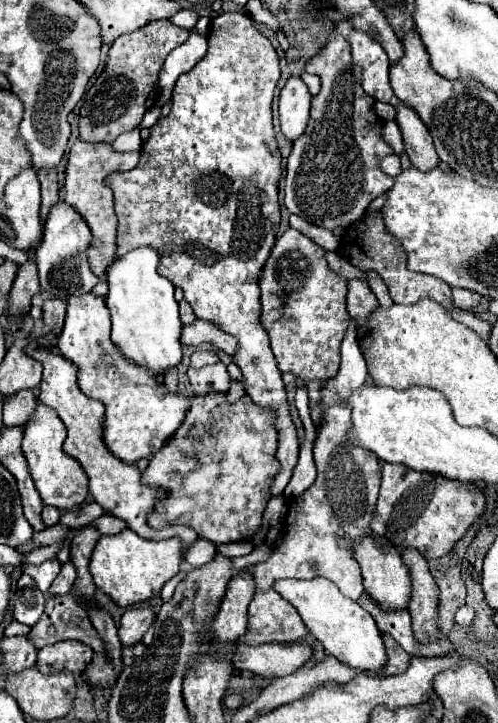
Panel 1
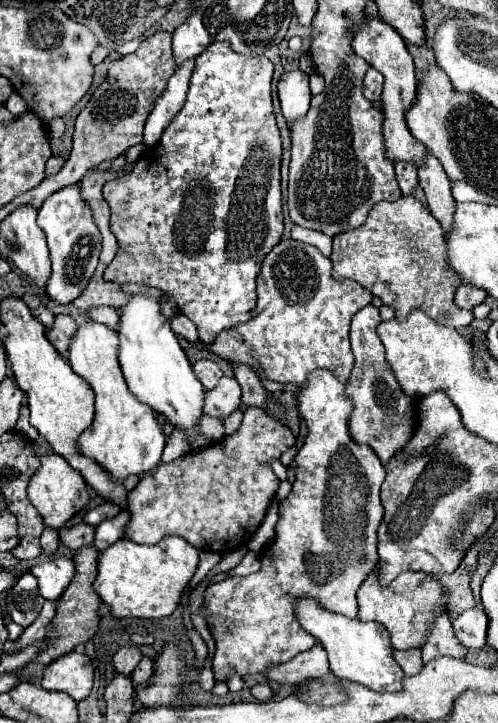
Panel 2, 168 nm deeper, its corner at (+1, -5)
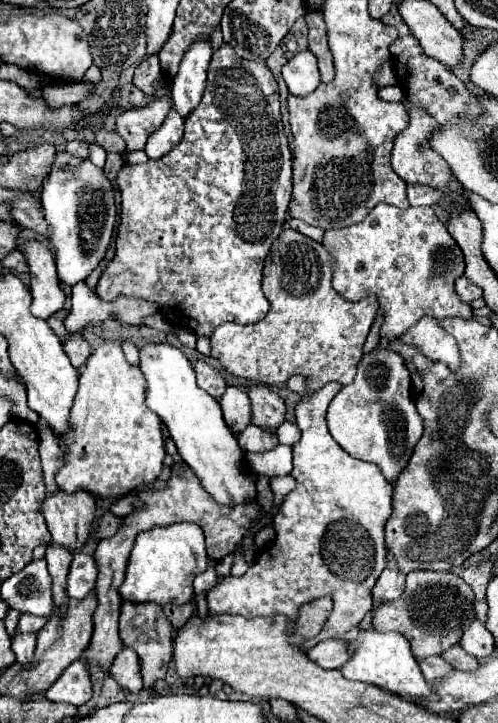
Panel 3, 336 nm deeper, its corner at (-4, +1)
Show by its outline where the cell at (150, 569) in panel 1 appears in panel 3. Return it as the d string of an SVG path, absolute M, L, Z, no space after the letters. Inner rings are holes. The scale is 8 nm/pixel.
M171 524L167 528L153 528L139 532L131 558L127 564L125 582L119 588L123 600L129 602L157 602L165 604L187 604L193 598L193 580L205 572L209 558L205 552L203 530L197 524Z

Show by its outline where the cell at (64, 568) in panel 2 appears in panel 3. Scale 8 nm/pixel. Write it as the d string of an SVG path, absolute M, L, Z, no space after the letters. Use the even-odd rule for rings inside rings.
M75 554L69 568L69 578L67 578L67 594L71 598L81 600L93 592L95 580L97 580L95 558L87 554Z

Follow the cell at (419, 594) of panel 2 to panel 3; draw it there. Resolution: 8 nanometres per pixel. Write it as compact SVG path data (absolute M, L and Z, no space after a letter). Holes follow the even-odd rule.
M413 570L407 576L407 586L405 586L405 592L401 594L401 598L397 598L397 600L393 600L389 604L381 604L375 610L373 628L377 632L399 632L399 634L403 634L409 640L413 656L417 658L417 662L423 662L425 658L429 658L429 656L441 656L449 646L459 644L461 634L469 628L469 622L473 622L477 618L477 614L473 610L473 604L475 604L473 590L457 574L453 574L453 572Z

